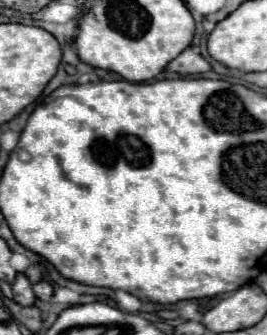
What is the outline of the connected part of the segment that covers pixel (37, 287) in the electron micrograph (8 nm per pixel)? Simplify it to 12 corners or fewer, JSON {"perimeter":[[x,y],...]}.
{"perimeter":[[47,281],[33,285],[33,293],[41,301],[49,301],[53,287]]}

